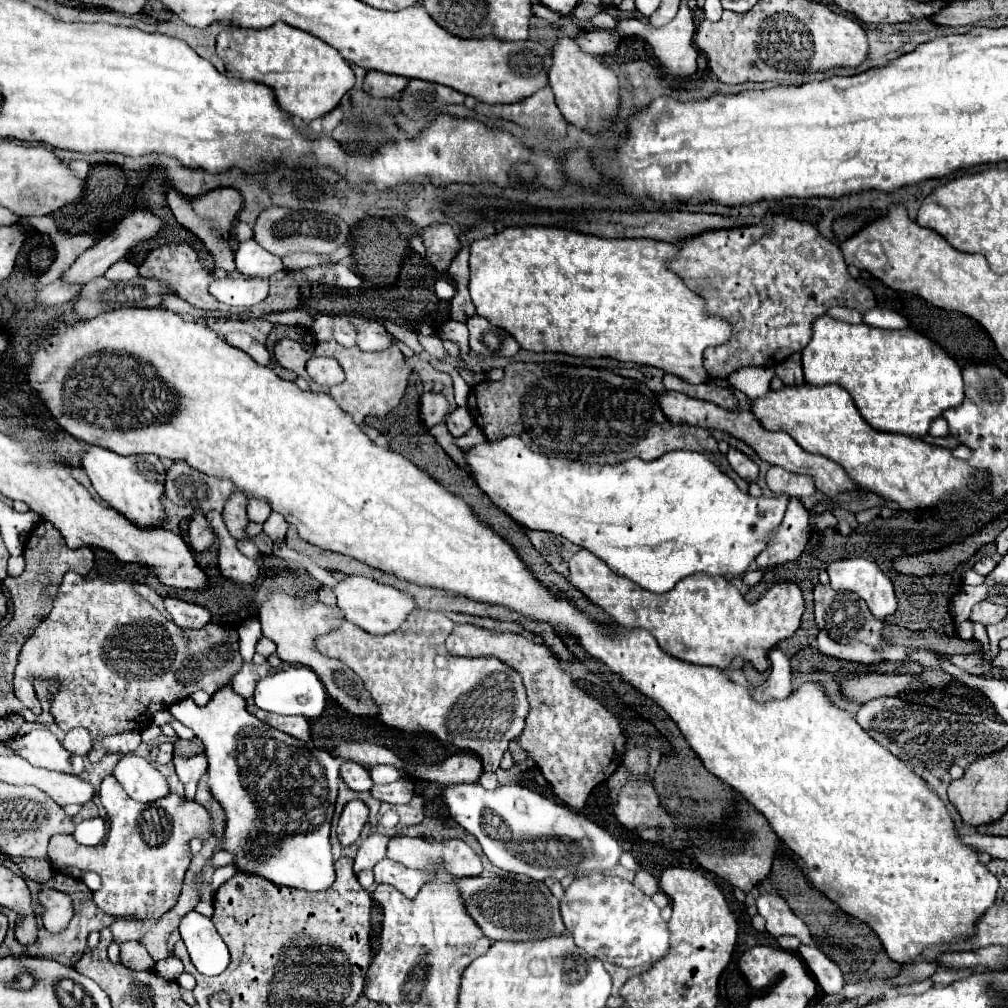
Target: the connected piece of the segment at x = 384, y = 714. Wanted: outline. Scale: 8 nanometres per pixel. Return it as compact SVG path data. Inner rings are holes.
M416 608L414 612L410 612L406 622L390 634L374 636L350 624L348 620L342 620L336 630L318 636L316 646L324 656L344 662L362 678L364 688L378 704L378 718L386 726L406 732L430 732L440 740L454 744L456 748L480 754L484 770L496 772L504 752L508 750L508 742L522 732L528 714L522 678L498 658L456 658L446 654L444 640L452 632L452 628L454 622L444 612Z

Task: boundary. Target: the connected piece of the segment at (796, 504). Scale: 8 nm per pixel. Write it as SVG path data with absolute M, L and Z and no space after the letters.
M790 498L782 526L776 530L770 546L762 554L758 554L756 564L760 568L768 568L796 560L804 552L808 536L808 510L802 506L798 498Z

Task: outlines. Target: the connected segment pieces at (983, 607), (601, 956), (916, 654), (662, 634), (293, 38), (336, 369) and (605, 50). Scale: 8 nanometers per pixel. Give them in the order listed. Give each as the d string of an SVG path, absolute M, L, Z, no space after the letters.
M980 602L972 608L970 620L980 622L984 626L990 626L990 624L998 624L1004 618L1004 614L1006 614L1004 606L996 606L992 602Z
M590 874L576 878L570 884L570 888L564 892L560 912L566 930L568 932L572 930L572 938L576 946L584 948L592 958L598 958L602 962L616 964L622 968L650 968L670 952L670 930L660 916L660 908L652 902L650 896L642 894L642 890L638 890L632 882L622 880L618 876Z
M910 648L908 658L914 660L914 662L920 662L922 666L940 666L936 654L930 652L930 650L916 650L916 648Z
M586 548L576 552L568 566L568 580L596 606L604 608L620 626L648 630L664 652L690 664L726 668L734 656L742 656L744 660L754 660L754 668L764 672L770 650L798 630L804 612L802 592L792 582L776 584L756 604L748 604L724 576L692 574L682 578L670 592L654 594L614 574Z
M274 24L262 30L230 28L218 36L216 52L230 76L270 84L282 110L304 122L312 122L336 108L342 96L354 86L350 64L332 46L288 24Z
M310 358L306 370L310 378L320 386L334 386L345 380L345 374L334 358Z
M592 30L586 36L578 40L584 50L588 50L592 56L602 56L602 54L611 54L618 48L618 36L608 32L608 30Z

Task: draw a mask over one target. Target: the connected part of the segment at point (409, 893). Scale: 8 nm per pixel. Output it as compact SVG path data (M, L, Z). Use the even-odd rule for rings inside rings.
M384 858L374 866L374 880L378 884L382 882L392 884L402 894L406 894L406 898L414 898L414 894L418 894L418 890L428 880L428 876L422 870L410 870L400 862Z

